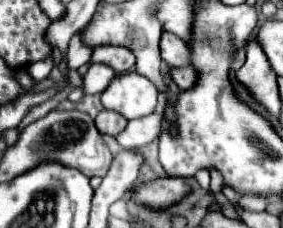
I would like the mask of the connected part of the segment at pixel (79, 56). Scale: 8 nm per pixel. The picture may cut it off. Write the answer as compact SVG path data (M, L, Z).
M78 35L72 37L72 41L70 41L70 51L68 51L68 67L70 67L70 69L78 69L80 65L84 65L84 63L88 63L88 61L90 61L90 49L86 49L86 47L80 43Z

